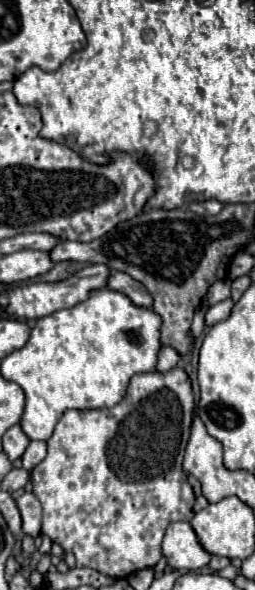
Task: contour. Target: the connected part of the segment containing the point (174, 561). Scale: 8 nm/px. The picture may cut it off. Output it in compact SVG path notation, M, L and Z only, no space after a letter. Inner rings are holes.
M187 521L171 523L163 537L163 555L175 569L191 571L209 565L211 555L203 549L193 527Z

